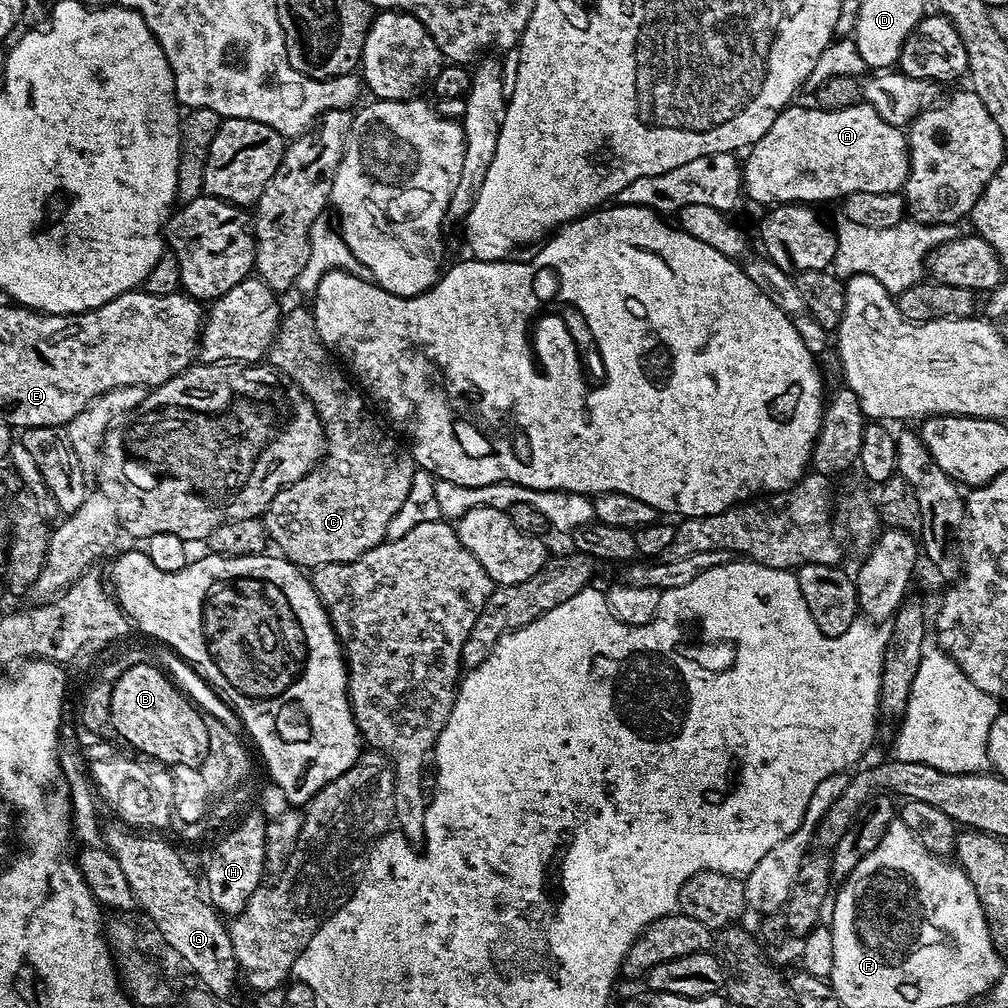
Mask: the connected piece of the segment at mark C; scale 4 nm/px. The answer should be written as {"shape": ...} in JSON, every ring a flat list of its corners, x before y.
{"shape":[[307,307,292,308,289,312,287,309,283,313,280,329,272,337,272,347,268,350,266,360,281,376,292,379,312,403,318,418,324,423,326,445,323,460,302,478,298,478,298,482,281,490,264,511,262,519,268,539,280,547,277,548,279,555,301,570,315,570,327,564,348,564,384,543,390,520,402,509,402,504,410,494,411,482,417,470,416,462,411,451,404,449,403,452,399,442,376,421,375,414,368,409,369,401,365,393,356,386,348,388,349,377,345,369,337,363,333,353,325,348]]}

